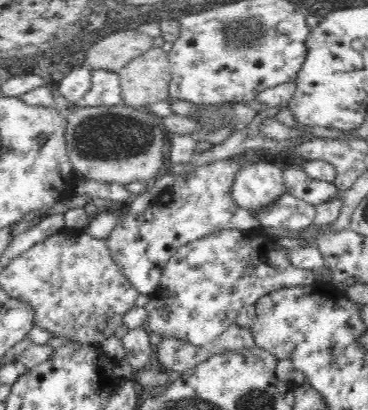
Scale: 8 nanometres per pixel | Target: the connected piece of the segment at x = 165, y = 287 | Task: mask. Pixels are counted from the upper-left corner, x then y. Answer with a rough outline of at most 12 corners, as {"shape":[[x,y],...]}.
{"shape":[[261,229],[178,247],[144,328],[201,347],[239,311],[309,286]]}

